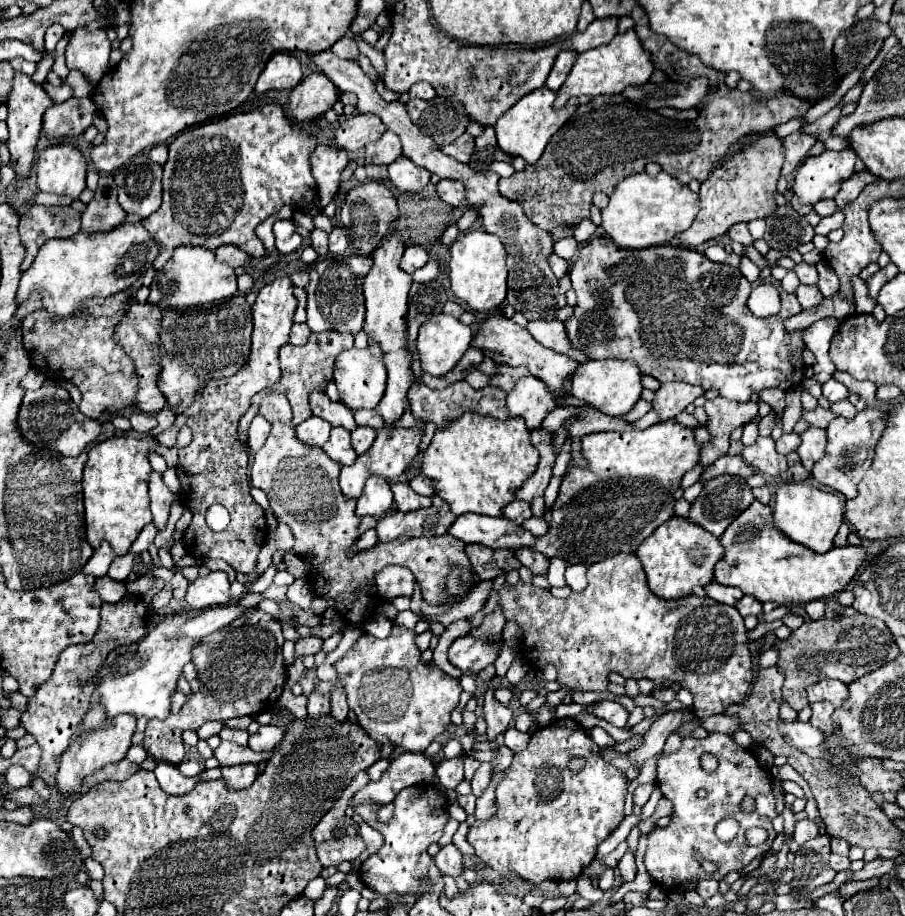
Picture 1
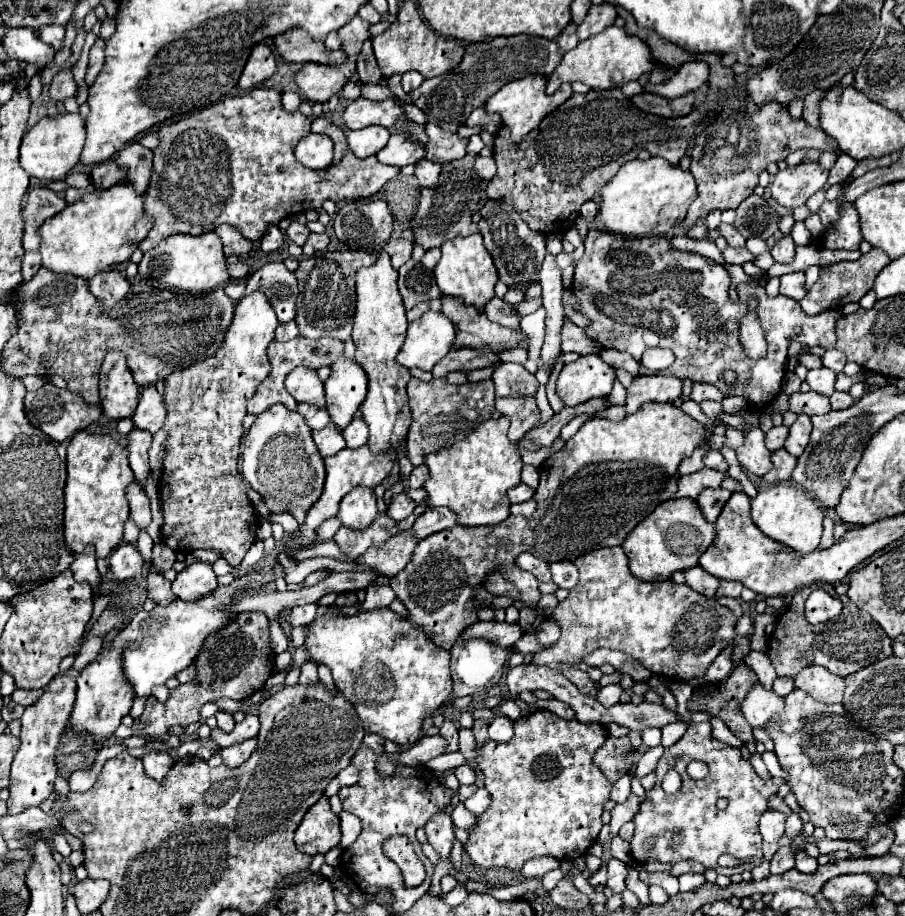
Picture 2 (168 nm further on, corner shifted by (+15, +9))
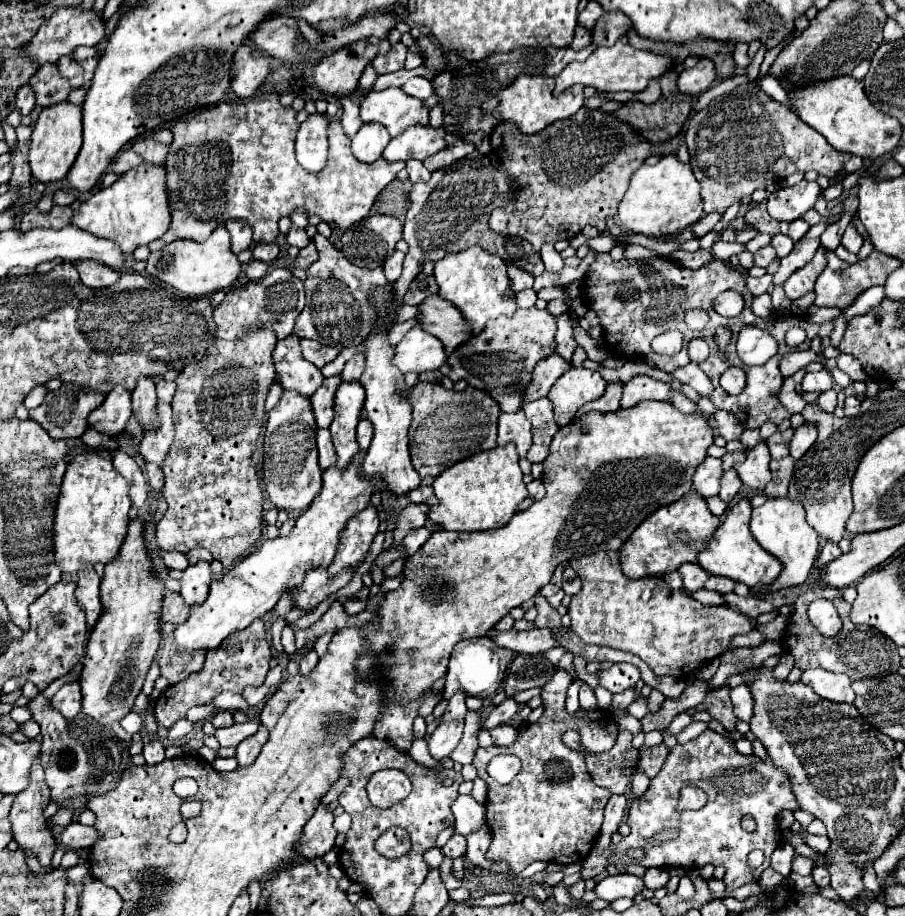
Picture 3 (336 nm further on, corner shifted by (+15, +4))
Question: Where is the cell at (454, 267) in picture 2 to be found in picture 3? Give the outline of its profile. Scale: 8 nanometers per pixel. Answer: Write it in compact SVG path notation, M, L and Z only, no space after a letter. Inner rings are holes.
M470 247L458 253L448 253L444 259L436 261L434 277L438 283L438 295L462 309L464 317L472 325L474 335L484 329L488 319L496 319L498 315L510 317L512 311L516 311L514 297L506 297L506 291L510 287L506 263L498 255L492 255L482 247Z

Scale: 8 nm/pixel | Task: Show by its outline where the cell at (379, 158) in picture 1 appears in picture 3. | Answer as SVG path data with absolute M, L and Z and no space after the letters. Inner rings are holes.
M362 125L352 137L352 153L362 163L370 163L380 159L388 141L388 131L382 125Z

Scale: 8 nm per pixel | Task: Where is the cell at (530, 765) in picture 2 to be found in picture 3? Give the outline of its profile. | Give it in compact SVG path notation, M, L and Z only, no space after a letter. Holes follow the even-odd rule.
M556 671L552 681L548 681L544 685L541 692L543 715L536 721L530 723L514 741L514 745L510 747L498 747L498 745L490 745L490 747L478 747L476 755L474 755L474 767L478 769L478 777L482 777L488 783L488 799L486 799L486 825L492 831L492 843L490 849L486 853L488 861L506 861L508 867L518 875L524 871L524 867L528 867L532 861L560 861L560 855L564 855L570 861L584 861L588 857L588 853L592 851L592 845L596 843L596 837L600 833L602 827L602 819L604 819L604 807L608 803L608 797L612 795L608 789L598 787L590 773L586 771L586 755L590 753L604 753L610 751L616 735L618 735L618 725L614 721L614 715L610 711L604 709L596 709L596 711L584 711L580 709L576 715L568 715L565 709L566 689L572 683L572 677L566 671ZM574 729L580 733L580 749L570 749L568 745L564 745L562 735ZM500 753L512 753L516 757L522 759L522 769L516 775L516 779L512 779L508 785L500 785L494 779L490 779L490 775L486 773L486 765L492 757L500 755Z

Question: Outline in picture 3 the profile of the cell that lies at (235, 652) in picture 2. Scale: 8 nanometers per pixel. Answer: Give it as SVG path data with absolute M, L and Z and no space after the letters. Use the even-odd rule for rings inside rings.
M256 619L252 625L248 625L248 629L244 629L244 633L232 633L232 637L228 637L224 645L216 649L216 653L208 653L202 671L162 691L162 695L156 699L154 709L152 709L156 723L160 727L170 729L176 721L186 717L186 711L190 707L212 703L214 697L220 695L222 691L242 693L246 687L260 687L270 669L268 665L270 657L272 657L272 649L270 649L270 641L266 635L266 625L262 619Z

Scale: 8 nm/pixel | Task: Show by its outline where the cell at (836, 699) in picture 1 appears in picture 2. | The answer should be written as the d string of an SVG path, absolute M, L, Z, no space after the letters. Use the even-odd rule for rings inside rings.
M808 666L800 670L794 678L796 688L806 690L810 696L814 696L820 702L828 704L840 704L844 696L844 678L828 672L822 666Z

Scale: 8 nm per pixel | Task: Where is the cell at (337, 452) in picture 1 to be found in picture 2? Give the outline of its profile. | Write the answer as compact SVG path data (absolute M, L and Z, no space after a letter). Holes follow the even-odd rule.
M328 424L328 426L322 428L322 430L316 430L316 432L314 432L314 442L316 442L318 452L320 452L322 458L334 456L334 454L338 454L342 448L346 448L344 436L340 434L340 430L338 430L334 424Z

